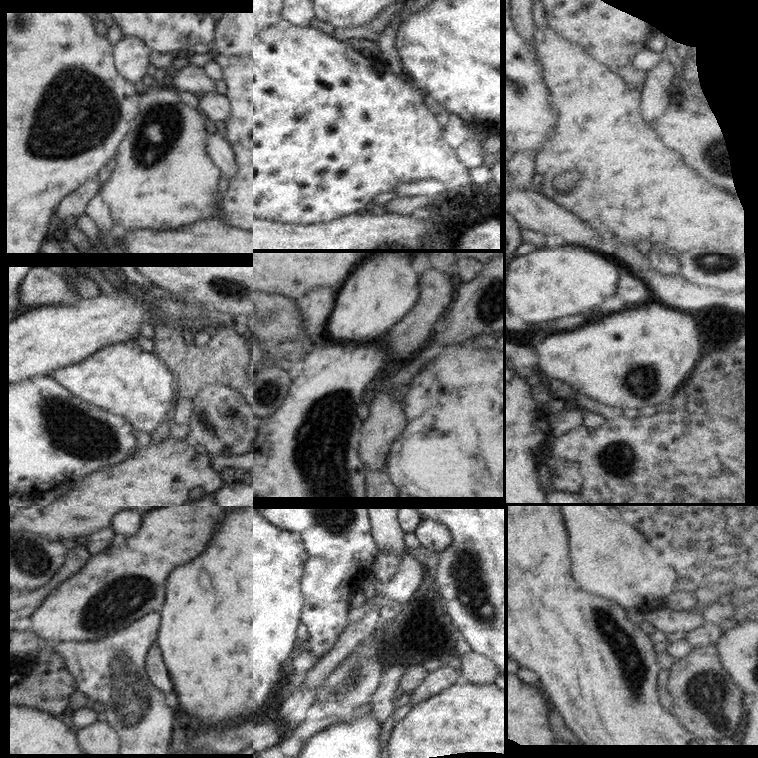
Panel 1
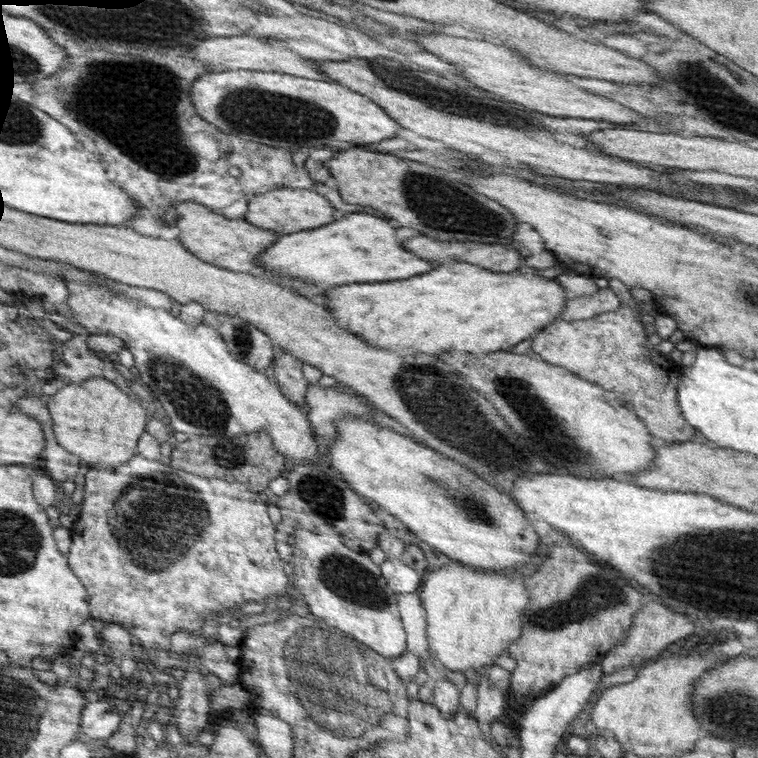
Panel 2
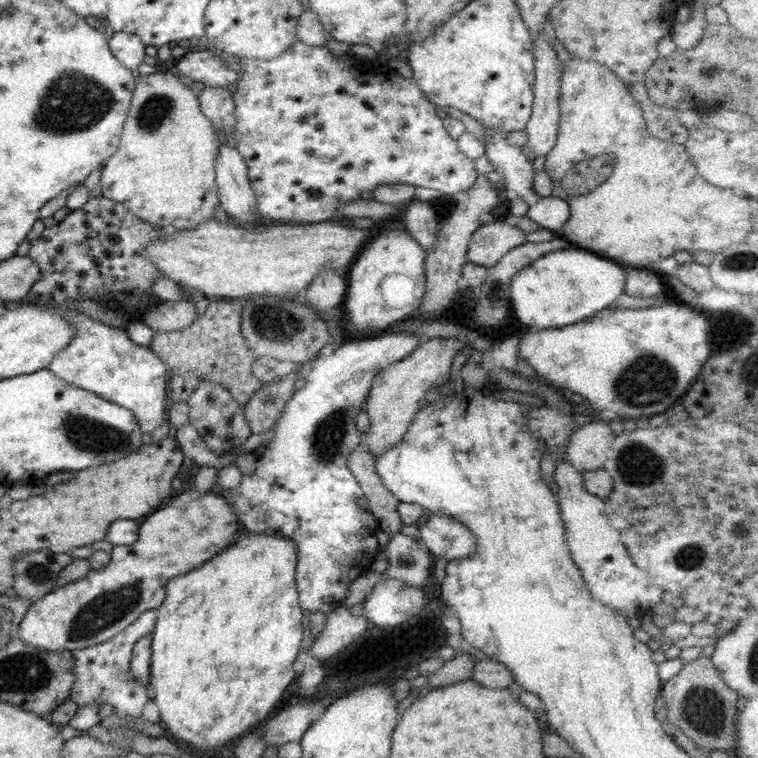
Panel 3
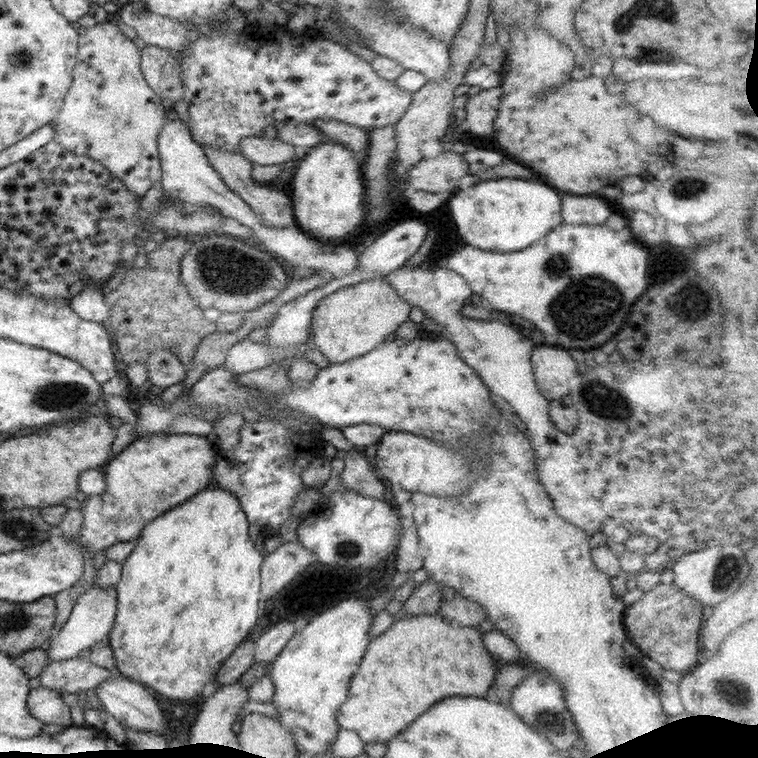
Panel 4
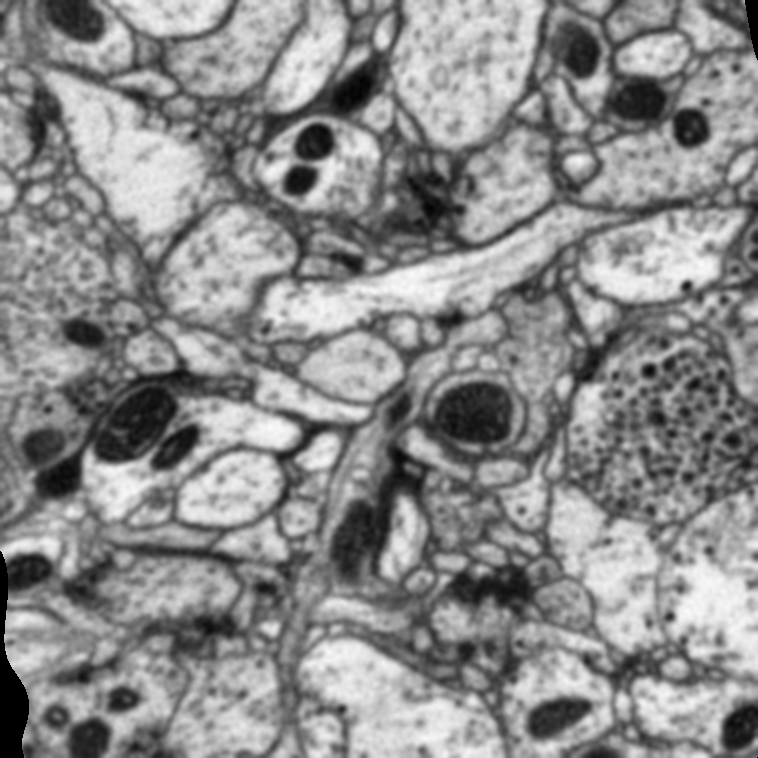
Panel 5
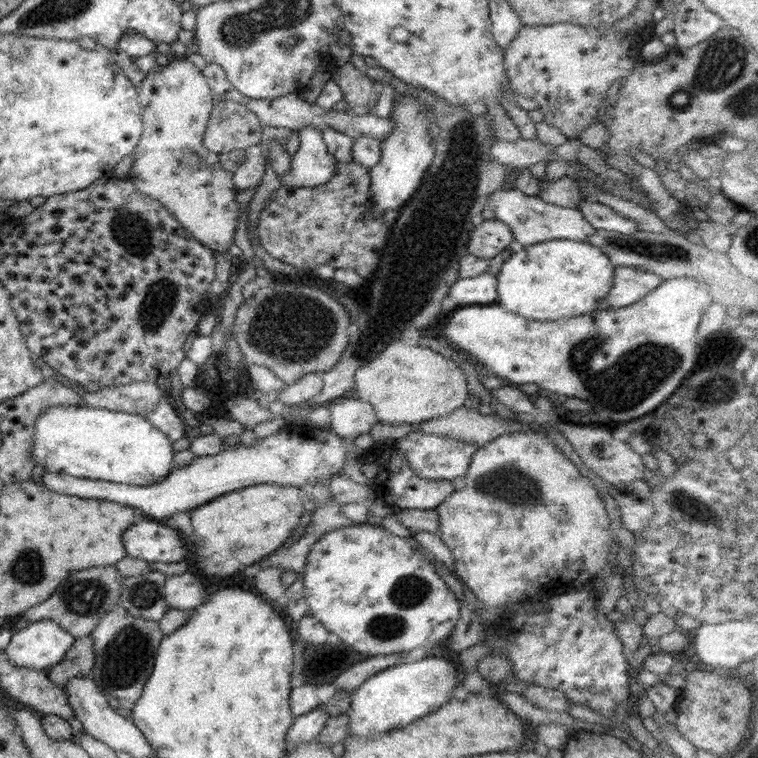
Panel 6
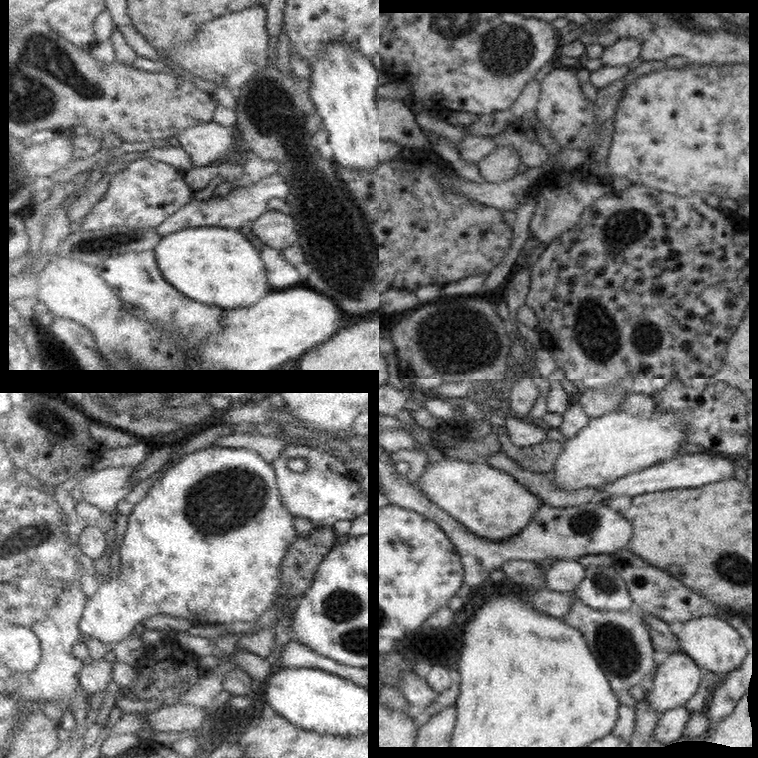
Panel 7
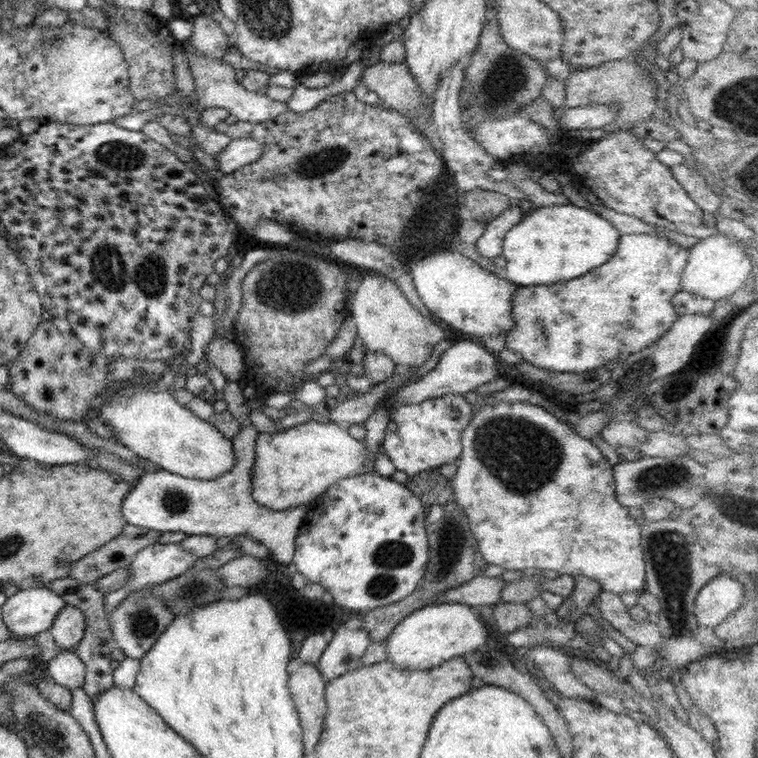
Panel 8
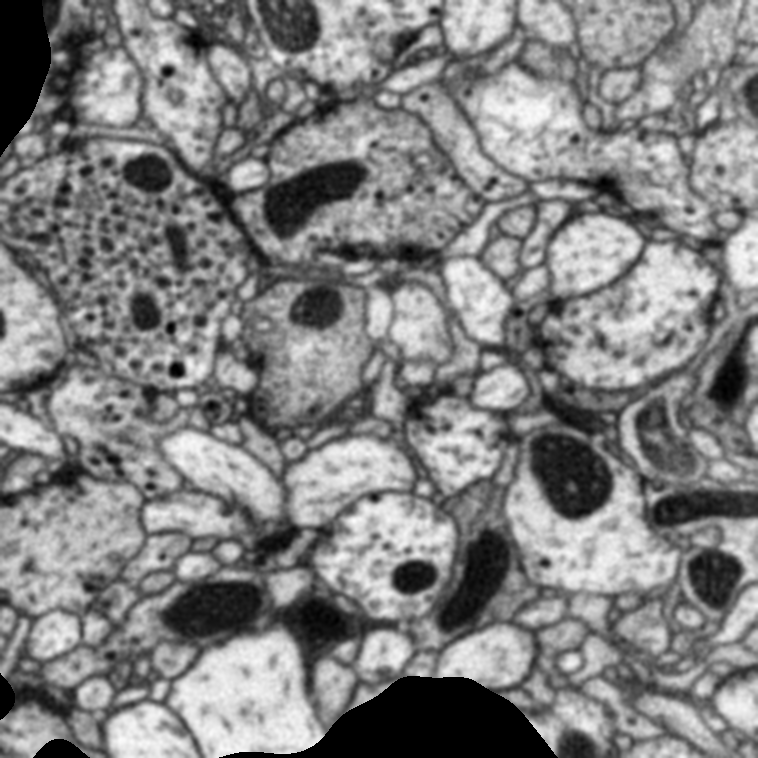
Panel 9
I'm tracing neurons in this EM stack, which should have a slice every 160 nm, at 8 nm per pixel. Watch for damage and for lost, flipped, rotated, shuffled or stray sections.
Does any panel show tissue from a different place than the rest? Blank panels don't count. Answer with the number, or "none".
2

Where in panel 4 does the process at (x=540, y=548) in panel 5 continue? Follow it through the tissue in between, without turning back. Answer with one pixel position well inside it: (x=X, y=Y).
(x=273, y=208)

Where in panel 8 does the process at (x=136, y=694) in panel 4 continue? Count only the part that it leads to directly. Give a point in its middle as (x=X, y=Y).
(x=67, y=629)

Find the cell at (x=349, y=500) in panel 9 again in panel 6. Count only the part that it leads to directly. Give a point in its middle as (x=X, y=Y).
(x=236, y=529)

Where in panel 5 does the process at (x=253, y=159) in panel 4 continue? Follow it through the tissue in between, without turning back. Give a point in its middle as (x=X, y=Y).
(x=497, y=556)

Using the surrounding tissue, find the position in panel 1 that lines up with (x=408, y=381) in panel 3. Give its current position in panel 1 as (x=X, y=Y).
(x=405, y=372)

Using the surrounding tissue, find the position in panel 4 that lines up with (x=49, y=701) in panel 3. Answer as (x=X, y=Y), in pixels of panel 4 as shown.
(x=19, y=644)

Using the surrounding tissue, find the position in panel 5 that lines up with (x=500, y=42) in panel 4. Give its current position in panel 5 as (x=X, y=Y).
(x=252, y=661)

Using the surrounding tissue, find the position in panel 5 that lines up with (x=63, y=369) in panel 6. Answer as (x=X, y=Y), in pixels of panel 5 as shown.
(x=680, y=323)

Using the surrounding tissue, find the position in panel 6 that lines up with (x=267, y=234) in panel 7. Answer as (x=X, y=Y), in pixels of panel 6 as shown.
(x=498, y=244)

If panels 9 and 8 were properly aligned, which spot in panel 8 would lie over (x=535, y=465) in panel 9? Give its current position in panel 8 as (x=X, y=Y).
(x=493, y=448)

